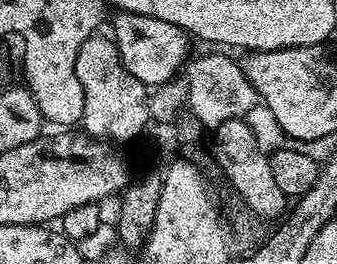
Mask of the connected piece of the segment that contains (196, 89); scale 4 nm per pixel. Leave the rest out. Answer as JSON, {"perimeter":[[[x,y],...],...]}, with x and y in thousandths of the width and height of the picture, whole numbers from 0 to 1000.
{"perimeter":[[[650,201],[573,216],[546,258],[555,413],[564,409],[561,428],[579,455],[623,492],[671,458],[733,443],[733,428],[769,390],[766,348],[748,326],[715,246],[700,227],[694,235],[665,212],[668,201]]]}

